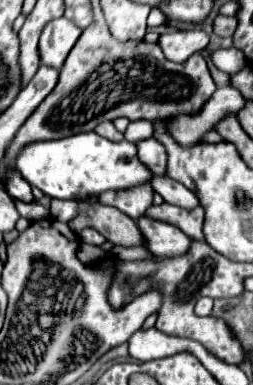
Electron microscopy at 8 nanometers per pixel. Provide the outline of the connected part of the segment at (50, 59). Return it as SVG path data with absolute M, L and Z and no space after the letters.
M66 18L52 20L44 28L40 36L40 60L46 66L52 66L60 70L64 66L64 60L68 58L68 52L74 48L76 40L80 38L82 28L76 28Z

